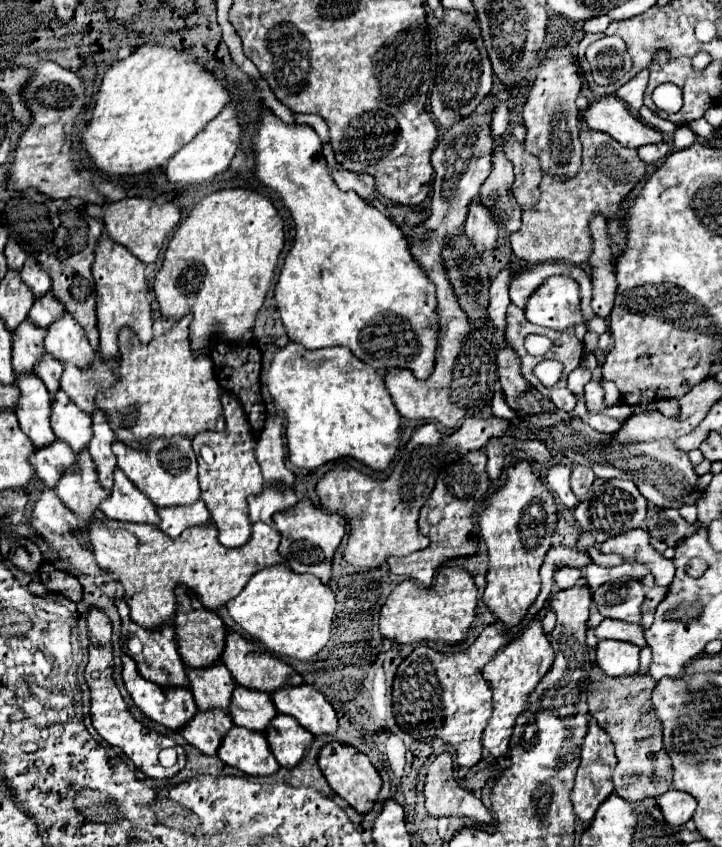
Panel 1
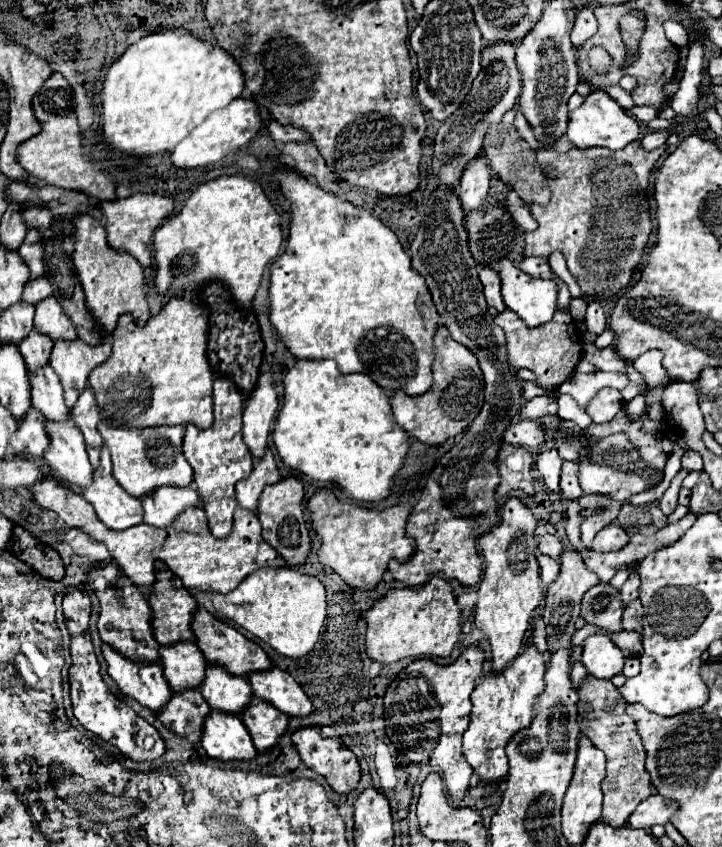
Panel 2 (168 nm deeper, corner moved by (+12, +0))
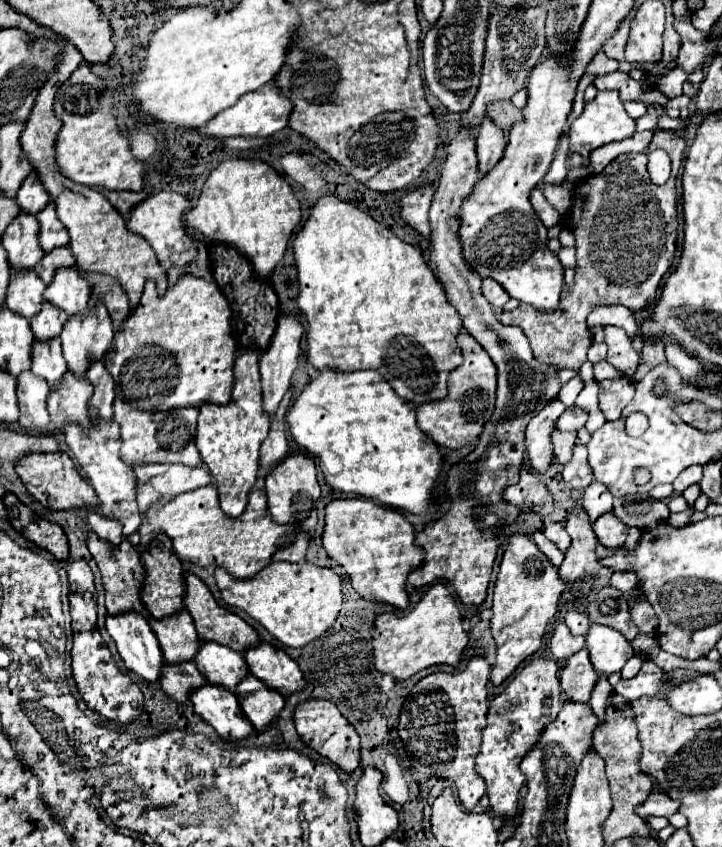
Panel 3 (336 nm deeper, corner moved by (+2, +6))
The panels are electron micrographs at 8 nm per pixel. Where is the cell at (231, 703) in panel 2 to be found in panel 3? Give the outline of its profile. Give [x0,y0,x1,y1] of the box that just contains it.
[194,642,248,690]

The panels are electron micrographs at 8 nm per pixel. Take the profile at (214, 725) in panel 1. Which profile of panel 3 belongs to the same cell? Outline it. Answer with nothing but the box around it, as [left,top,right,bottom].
[160,662,206,702]

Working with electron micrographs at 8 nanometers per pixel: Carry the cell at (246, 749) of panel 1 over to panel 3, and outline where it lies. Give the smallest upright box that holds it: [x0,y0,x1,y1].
[190,686,254,740]

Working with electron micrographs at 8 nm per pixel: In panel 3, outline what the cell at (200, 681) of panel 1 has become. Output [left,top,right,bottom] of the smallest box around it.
[150,610,200,664]

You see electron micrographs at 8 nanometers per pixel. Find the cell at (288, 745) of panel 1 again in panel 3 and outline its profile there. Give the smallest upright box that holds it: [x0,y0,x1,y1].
[234,674,284,730]

